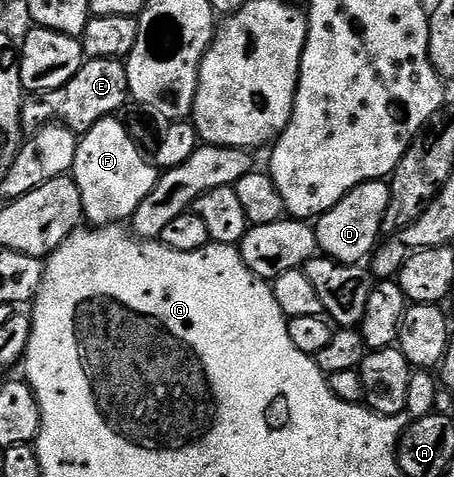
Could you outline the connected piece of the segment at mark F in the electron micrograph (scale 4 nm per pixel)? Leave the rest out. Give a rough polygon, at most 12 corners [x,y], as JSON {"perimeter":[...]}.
{"perimeter":[[114,116],[80,135],[71,177],[93,228],[132,219],[158,167]]}

